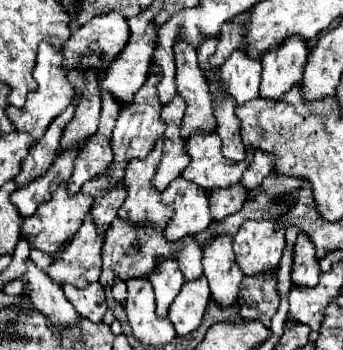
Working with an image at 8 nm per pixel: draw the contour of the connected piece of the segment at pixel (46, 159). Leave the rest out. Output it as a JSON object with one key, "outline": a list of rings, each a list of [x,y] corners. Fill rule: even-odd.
{"outline":[[[74,97],[72,105],[50,123],[50,127],[46,129],[44,137],[36,143],[36,147],[32,147],[28,151],[22,171],[16,175],[16,189],[22,189],[24,185],[28,185],[28,181],[32,181],[32,177],[40,177],[40,173],[44,173],[44,169],[50,169],[52,161],[56,159],[56,149],[60,145],[64,125],[74,117],[74,111],[78,105],[76,101],[78,101],[78,97]]]}

